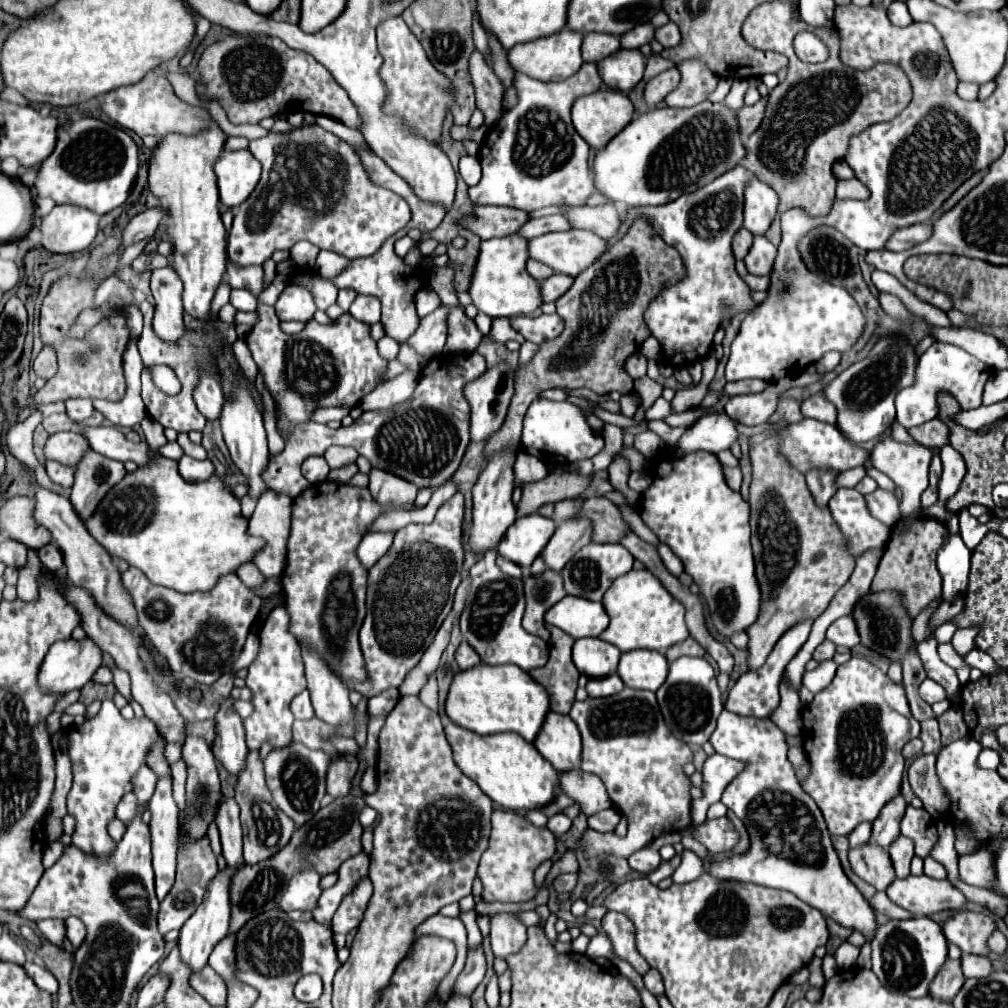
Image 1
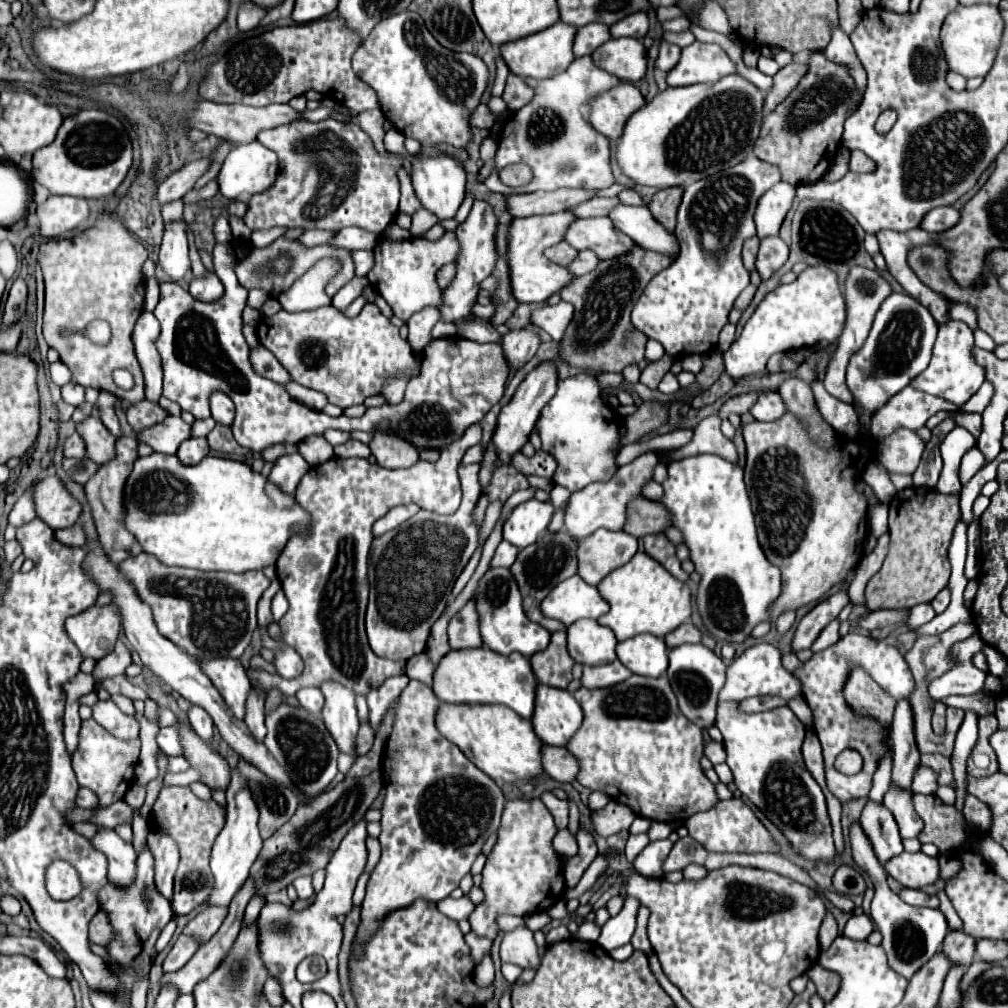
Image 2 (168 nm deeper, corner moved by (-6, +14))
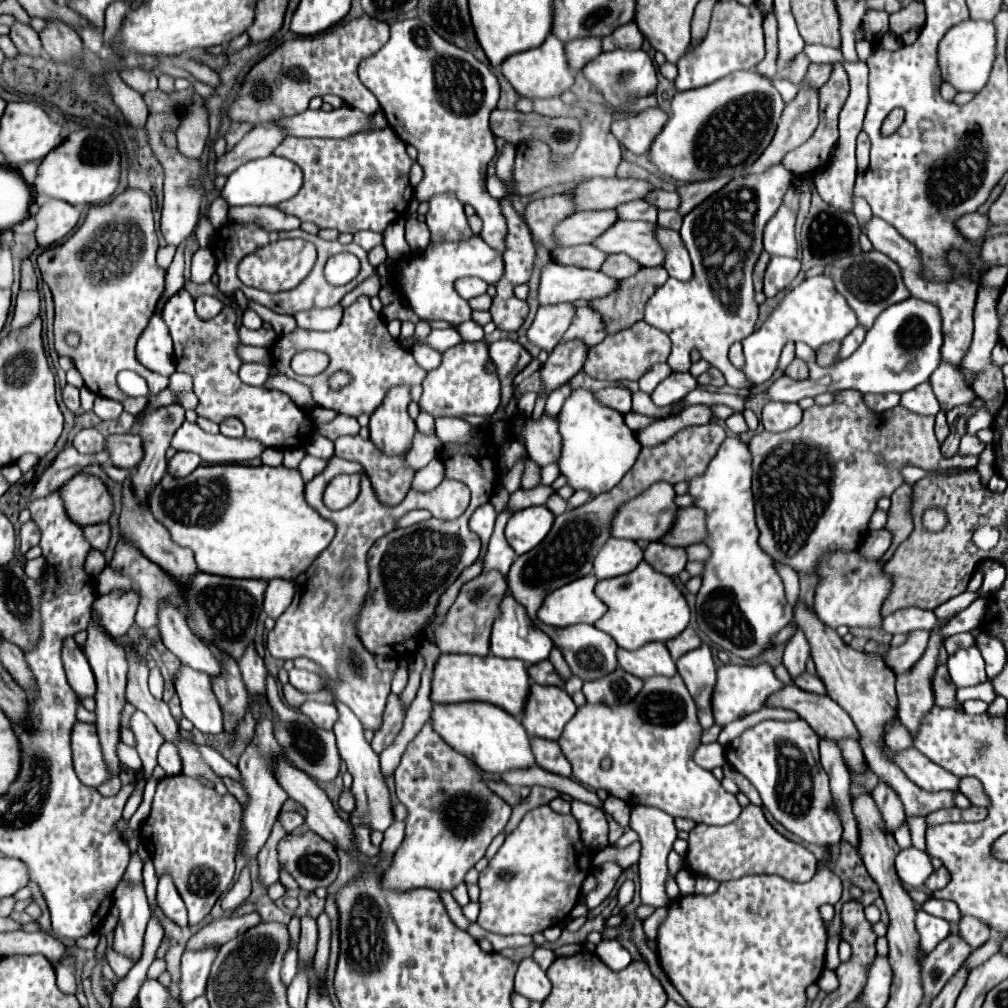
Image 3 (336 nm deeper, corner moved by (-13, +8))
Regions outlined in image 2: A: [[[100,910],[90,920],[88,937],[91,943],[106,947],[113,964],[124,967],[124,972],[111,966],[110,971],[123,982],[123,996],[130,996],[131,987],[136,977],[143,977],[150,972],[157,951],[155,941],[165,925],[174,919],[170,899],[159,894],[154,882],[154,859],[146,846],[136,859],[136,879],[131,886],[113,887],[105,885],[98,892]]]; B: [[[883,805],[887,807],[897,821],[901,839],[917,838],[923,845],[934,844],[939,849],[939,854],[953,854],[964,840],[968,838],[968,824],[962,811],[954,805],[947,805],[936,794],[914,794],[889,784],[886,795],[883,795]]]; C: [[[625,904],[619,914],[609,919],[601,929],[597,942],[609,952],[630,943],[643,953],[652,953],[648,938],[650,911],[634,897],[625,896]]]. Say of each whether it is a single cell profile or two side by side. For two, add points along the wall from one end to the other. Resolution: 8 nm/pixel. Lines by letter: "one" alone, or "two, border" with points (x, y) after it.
A: two, border (100, 909), (107, 913), (113, 931), (113, 937), (107, 947)
B: two, border (914, 794), (911, 802), (915, 813), (922, 822), (922, 827), (916, 835), (917, 837)
C: two, border (641, 905), (637, 911), (635, 929), (630, 937), (630, 943)

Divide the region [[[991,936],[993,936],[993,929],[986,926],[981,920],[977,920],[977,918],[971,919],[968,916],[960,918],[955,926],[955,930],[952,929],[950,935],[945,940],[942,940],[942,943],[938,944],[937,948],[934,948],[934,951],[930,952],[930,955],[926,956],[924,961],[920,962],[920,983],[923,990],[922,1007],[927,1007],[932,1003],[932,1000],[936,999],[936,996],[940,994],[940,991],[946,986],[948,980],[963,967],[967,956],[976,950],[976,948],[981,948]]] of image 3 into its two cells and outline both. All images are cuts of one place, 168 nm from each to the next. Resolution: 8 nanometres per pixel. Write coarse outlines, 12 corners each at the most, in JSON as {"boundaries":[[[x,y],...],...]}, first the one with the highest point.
{"boundaries":[[[960,918],[955,930],[973,951],[993,936],[981,920]],[[952,929],[921,961],[922,1007],[936,999],[972,948]]]}

